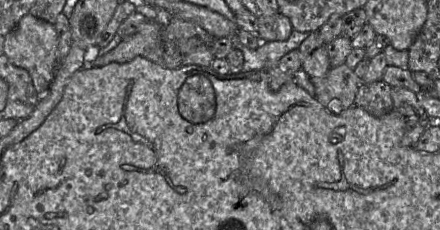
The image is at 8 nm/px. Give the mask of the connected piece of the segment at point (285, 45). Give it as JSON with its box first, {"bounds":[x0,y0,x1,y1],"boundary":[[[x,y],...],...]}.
{"bounds":[230,30,309,72],"boundary":[[[293,30],[285,41],[262,42],[257,49],[249,49],[243,46],[235,36],[230,40],[235,49],[242,52],[244,63],[243,72],[268,70],[272,66],[278,66],[280,59],[290,51],[297,50],[309,33]]]}

